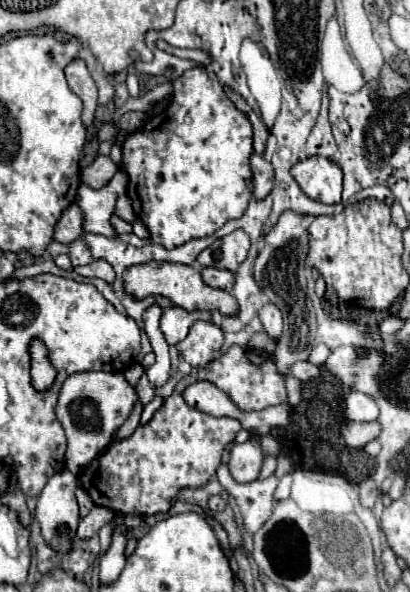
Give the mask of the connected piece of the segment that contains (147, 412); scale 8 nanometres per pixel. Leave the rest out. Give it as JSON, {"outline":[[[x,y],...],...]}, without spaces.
{"outline":[[[156,395],[156,397],[154,397],[154,399],[144,407],[144,411],[142,411],[142,419],[140,419],[140,421],[142,421],[142,423],[148,423],[150,417],[154,415],[154,411],[156,411],[162,403],[164,403],[164,399],[162,399],[160,395]]]}

